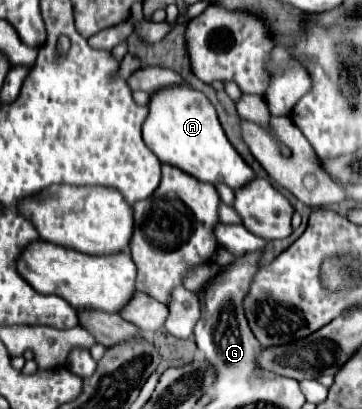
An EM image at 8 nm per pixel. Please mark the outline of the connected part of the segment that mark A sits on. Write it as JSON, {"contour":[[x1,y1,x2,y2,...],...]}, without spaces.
{"contour":[[189,86,169,88,169,92,157,92,151,96,143,140,163,164,173,164,201,182,209,182,213,186,227,184,231,190,239,190,255,180,255,172,227,140,213,104,203,92]]}

